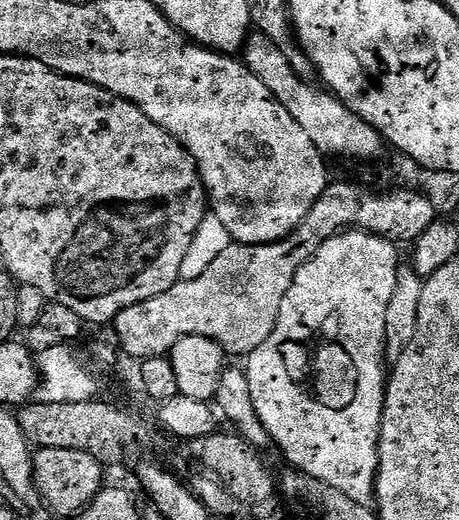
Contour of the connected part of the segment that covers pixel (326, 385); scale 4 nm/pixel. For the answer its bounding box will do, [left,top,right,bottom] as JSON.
[246,231,402,503]

